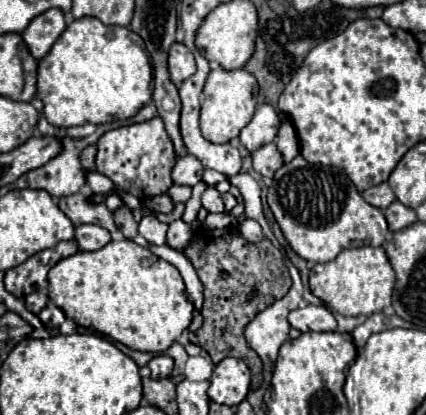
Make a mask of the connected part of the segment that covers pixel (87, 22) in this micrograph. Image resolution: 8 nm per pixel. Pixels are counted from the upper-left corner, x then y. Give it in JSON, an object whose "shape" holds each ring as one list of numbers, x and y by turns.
{"shape":[[84,16,84,18,78,18,72,24,68,24,66,30,62,32,62,36,54,42,52,50,38,62,38,94,36,94,36,98,42,100,42,104,44,104,42,112,44,112,46,120,58,128,72,128,72,126,82,126,82,124,104,124,110,120,124,120,124,118,134,116,142,108,142,104,152,98,152,64,150,64,150,58,148,58,144,46,140,44,140,38,136,42,136,34,130,28,126,28,126,26,104,26,98,18]]}

